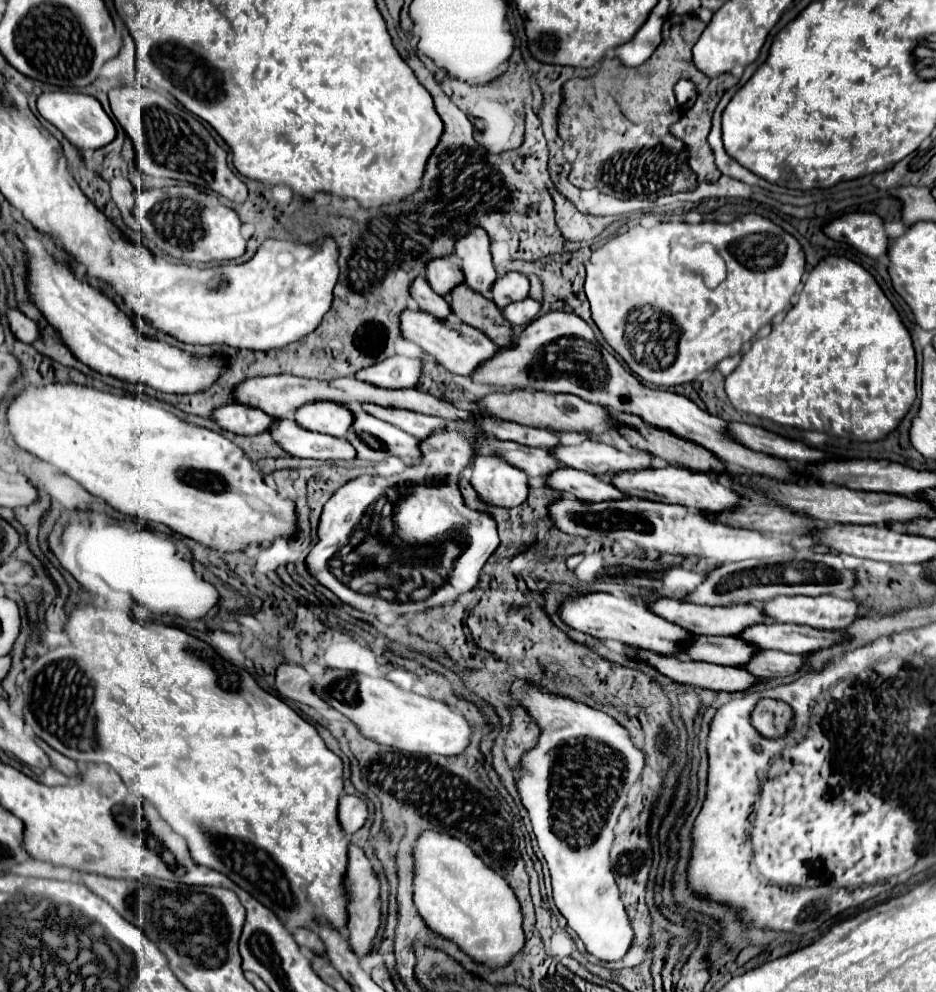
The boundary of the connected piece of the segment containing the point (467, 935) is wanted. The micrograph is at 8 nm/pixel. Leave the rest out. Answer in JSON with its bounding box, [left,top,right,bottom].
[414,831,522,965]

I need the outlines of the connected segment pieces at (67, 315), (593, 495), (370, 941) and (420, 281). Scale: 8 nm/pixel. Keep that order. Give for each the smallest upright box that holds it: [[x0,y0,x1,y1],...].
[[28,253,224,393],[546,467,628,501],[346,847,382,957],[410,275,452,319]]

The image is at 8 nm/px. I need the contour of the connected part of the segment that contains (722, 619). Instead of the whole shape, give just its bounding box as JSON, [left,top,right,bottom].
[650,597,766,635]

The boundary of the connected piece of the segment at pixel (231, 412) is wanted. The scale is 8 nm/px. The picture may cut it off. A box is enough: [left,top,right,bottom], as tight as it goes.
[214,405,272,435]

